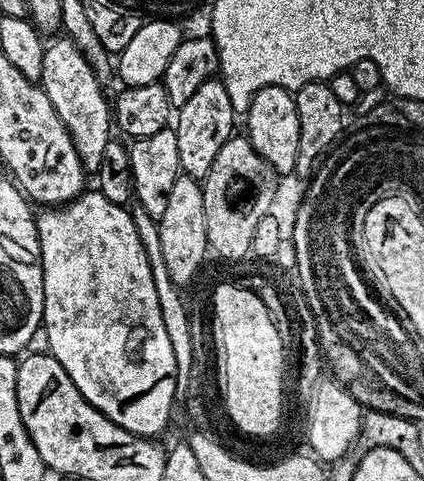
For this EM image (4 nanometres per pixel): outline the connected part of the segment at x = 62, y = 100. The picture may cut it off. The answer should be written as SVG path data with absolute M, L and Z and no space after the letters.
M57 38L46 45L39 85L47 100L51 100L51 108L55 108L59 120L63 120L75 144L75 152L79 152L81 167L86 172L96 172L111 139L111 102L105 99L92 64L81 55L80 48L71 39Z

